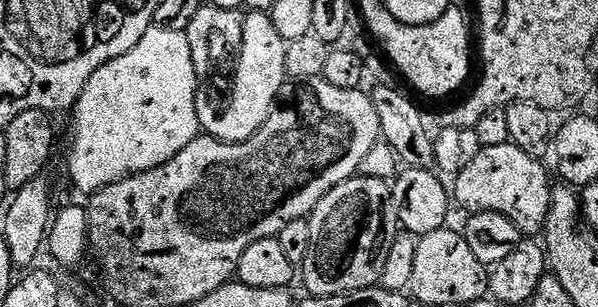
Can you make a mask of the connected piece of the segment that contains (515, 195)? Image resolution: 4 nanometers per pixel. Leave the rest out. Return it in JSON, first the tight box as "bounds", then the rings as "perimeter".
{"bounds":[456,142,551,233],"perimeter":[[[510,142],[493,146],[493,152],[486,152],[484,148],[481,150],[485,156],[481,156],[481,160],[477,160],[469,172],[462,169],[465,176],[456,173],[461,179],[461,198],[456,203],[469,200],[469,210],[498,212],[511,218],[511,222],[515,222],[522,233],[540,233],[551,195],[551,183],[543,166],[545,164],[540,159],[528,156]]]}

